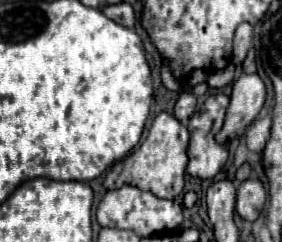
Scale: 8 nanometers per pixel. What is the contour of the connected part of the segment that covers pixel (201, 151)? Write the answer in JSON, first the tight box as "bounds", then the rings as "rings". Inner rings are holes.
{"bounds":[186,95,228,179],"rings":[[[210,95],[202,107],[192,115],[188,133],[188,167],[186,173],[198,179],[212,179],[226,161],[226,149],[214,143],[214,133],[218,131],[220,119],[228,107],[226,95]]]}

